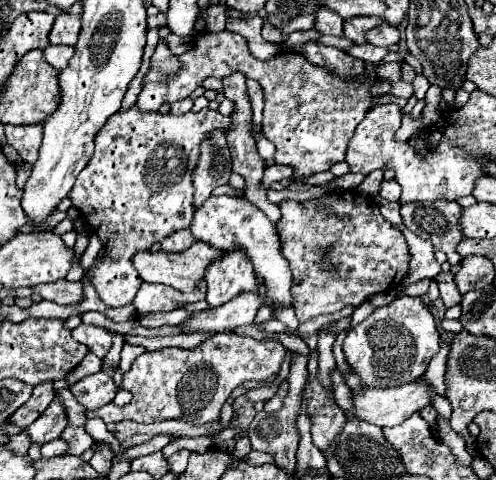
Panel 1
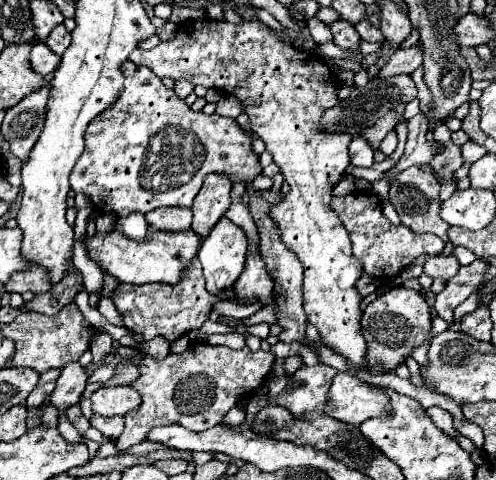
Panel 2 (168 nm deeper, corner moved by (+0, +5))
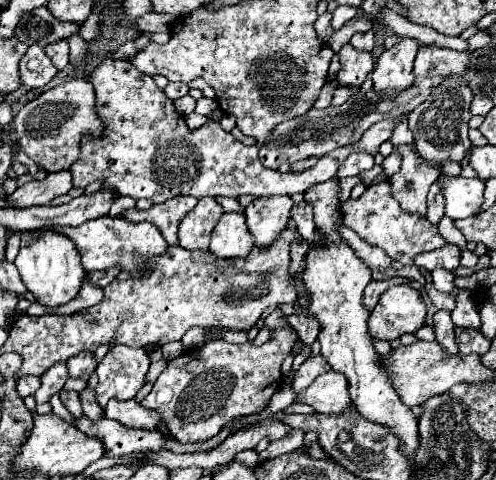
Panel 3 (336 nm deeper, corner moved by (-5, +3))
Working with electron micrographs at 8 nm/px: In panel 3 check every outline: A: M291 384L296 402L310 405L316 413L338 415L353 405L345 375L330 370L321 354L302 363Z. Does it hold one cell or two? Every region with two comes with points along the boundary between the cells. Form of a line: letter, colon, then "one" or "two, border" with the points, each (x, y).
A: two, border (329, 370), (319, 374), (296, 394)

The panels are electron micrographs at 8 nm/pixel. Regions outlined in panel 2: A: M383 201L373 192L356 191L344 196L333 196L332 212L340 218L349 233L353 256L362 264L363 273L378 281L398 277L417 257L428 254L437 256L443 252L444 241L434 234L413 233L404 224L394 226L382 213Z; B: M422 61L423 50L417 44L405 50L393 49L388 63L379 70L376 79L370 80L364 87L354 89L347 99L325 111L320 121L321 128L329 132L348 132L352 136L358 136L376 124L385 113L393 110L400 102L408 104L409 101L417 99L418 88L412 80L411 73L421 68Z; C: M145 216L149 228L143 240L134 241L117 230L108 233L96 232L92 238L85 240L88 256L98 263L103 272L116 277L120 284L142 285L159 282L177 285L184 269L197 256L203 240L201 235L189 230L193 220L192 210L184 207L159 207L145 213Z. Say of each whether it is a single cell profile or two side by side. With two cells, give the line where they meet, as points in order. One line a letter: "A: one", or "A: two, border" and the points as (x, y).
A: one
B: two, border (410, 74), (398, 73), (377, 78)
C: two, border (149, 228), (170, 232), (189, 230)

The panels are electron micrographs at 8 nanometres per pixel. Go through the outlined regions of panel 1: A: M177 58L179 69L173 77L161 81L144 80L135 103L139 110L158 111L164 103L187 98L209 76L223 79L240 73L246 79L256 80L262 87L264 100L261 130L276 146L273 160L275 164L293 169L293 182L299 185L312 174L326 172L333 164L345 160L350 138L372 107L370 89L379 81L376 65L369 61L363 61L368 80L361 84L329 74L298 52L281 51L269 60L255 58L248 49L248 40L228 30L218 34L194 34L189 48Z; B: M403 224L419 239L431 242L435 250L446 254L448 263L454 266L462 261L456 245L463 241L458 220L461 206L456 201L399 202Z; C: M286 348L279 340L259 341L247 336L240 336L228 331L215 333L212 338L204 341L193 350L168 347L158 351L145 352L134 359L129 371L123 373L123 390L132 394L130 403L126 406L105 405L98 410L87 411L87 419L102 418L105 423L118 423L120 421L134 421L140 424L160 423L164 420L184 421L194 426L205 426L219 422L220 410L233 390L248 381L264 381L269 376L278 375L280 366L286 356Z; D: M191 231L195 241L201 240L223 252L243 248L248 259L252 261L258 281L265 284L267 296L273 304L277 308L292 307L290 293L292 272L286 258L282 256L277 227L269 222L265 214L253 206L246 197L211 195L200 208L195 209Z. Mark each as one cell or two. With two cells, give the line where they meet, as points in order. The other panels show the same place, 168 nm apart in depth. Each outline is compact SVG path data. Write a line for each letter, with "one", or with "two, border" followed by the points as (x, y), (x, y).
A: one
B: one
C: one
D: one

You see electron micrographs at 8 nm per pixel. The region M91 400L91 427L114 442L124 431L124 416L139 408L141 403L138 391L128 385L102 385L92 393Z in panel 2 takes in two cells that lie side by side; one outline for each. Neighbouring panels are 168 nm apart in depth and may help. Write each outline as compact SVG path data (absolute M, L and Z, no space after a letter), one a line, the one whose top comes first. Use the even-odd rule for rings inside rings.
M128 385L100 386L91 396L93 414L103 417L127 416L139 408L140 394Z
M92 414L90 424L91 427L98 429L100 433L116 442L116 439L124 431L125 419L124 416L103 417L102 415Z

